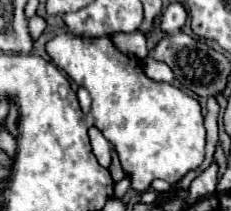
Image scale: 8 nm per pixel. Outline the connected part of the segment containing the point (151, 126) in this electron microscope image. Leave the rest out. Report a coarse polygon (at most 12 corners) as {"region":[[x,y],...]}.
{"region":[[111,39],[47,53],[93,99],[87,123],[131,189],[205,159],[199,103]]}

